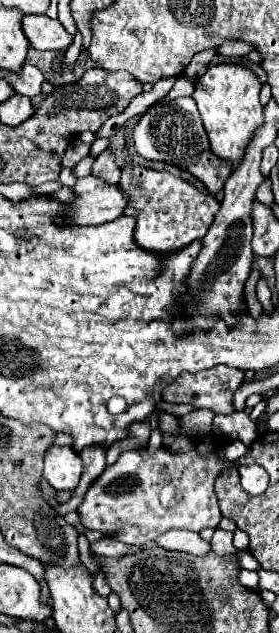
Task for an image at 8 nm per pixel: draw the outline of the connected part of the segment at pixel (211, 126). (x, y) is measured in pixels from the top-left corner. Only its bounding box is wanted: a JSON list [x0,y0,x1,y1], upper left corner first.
[195,64,263,168]

